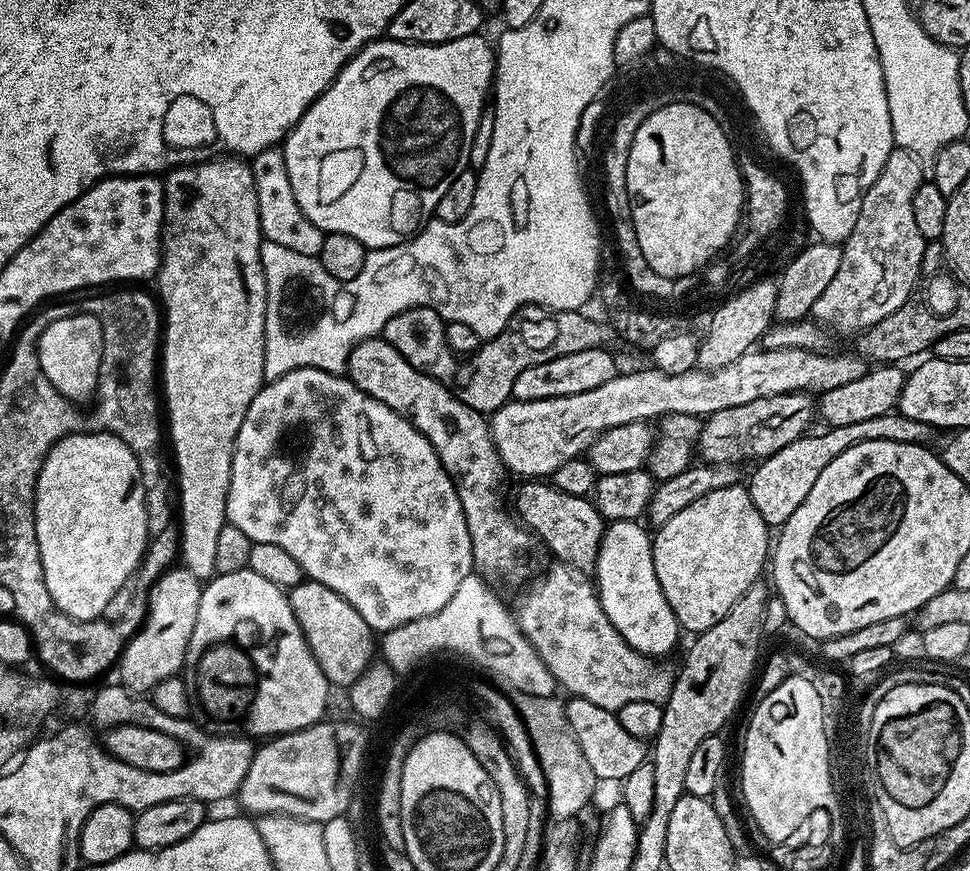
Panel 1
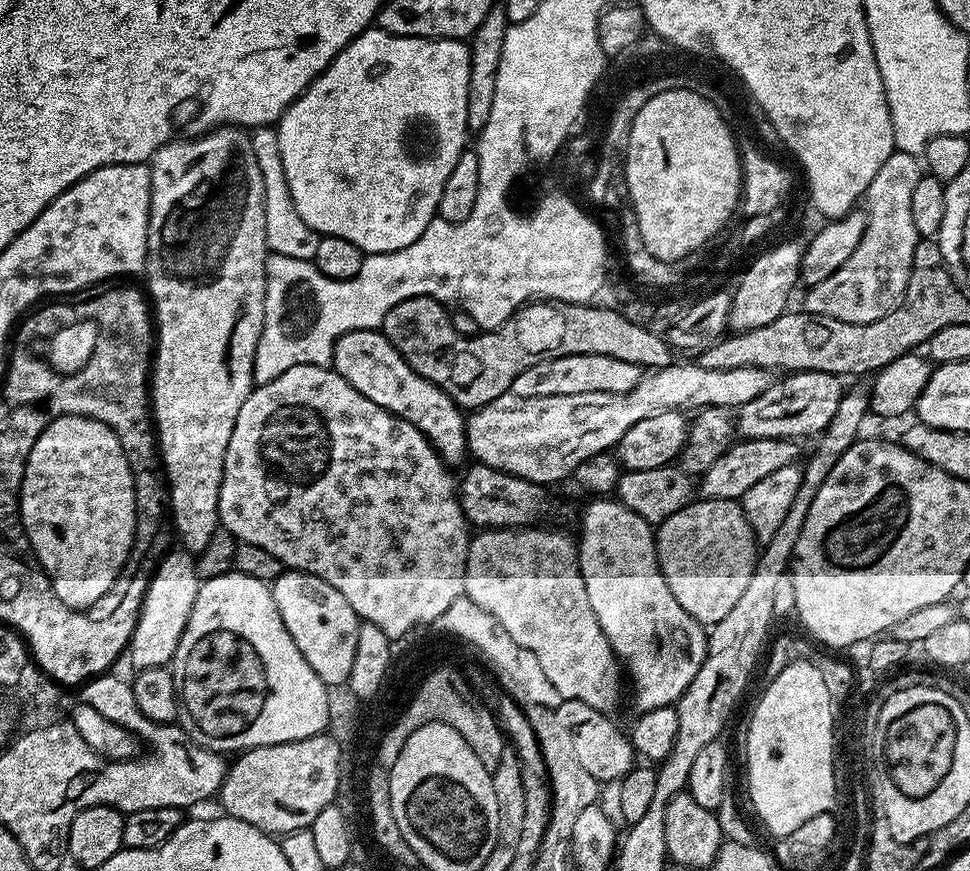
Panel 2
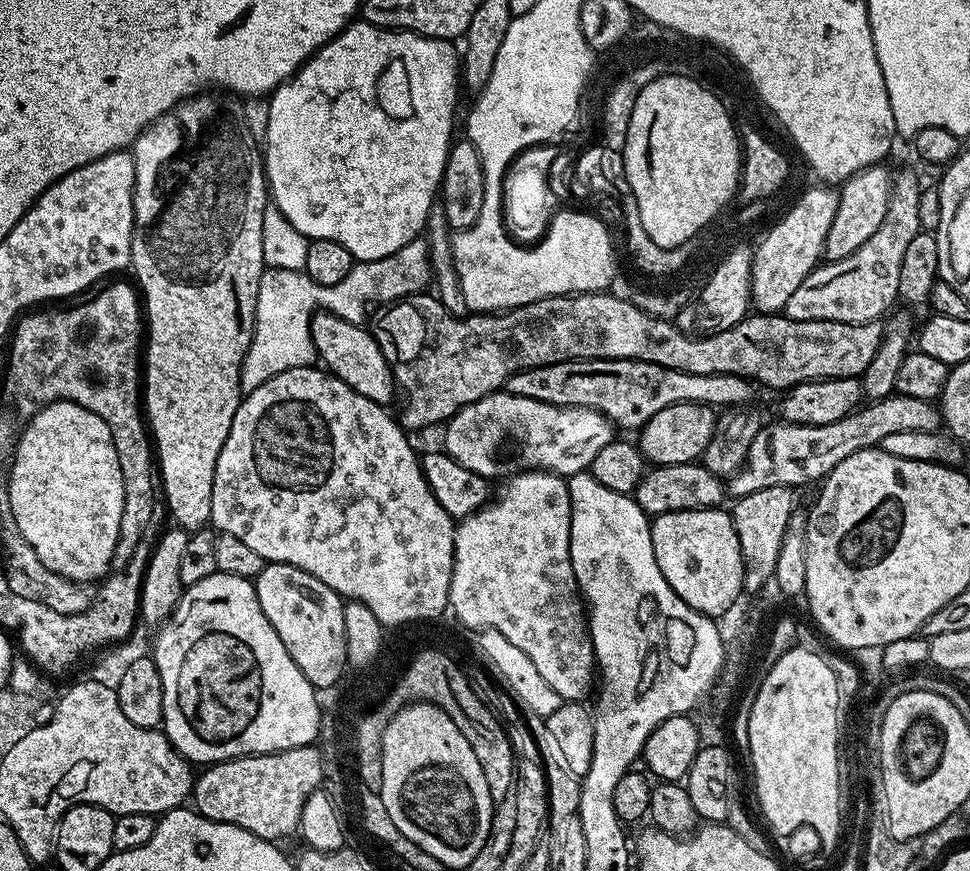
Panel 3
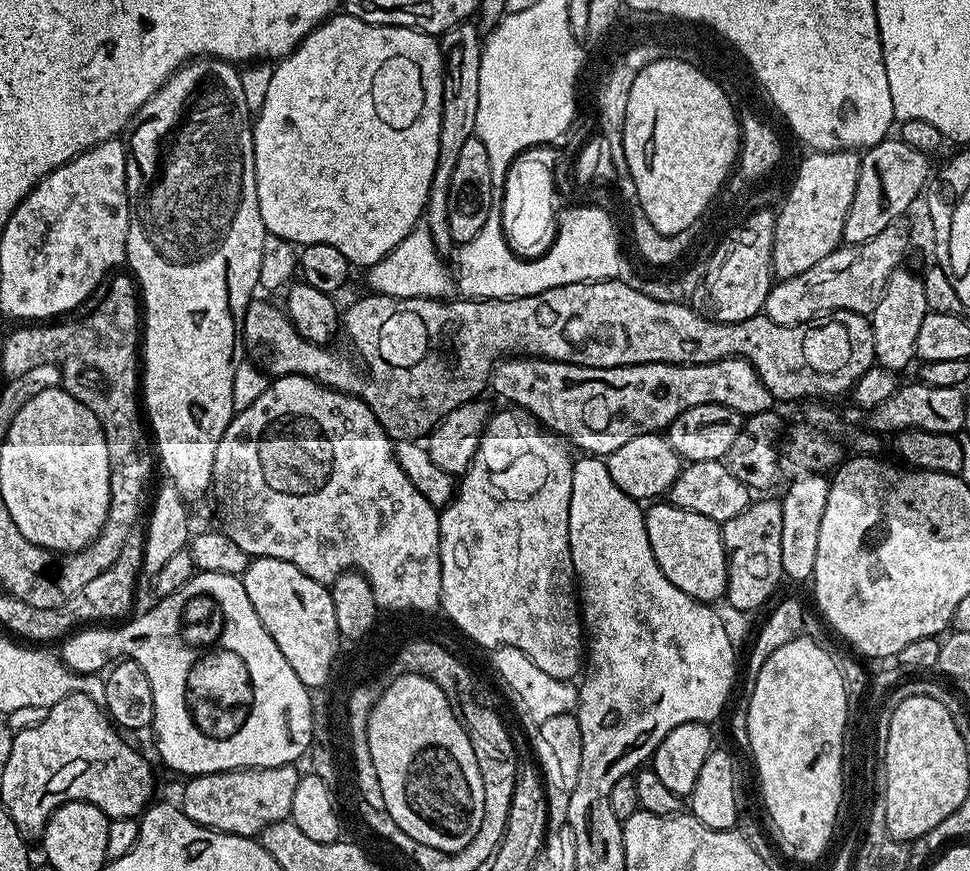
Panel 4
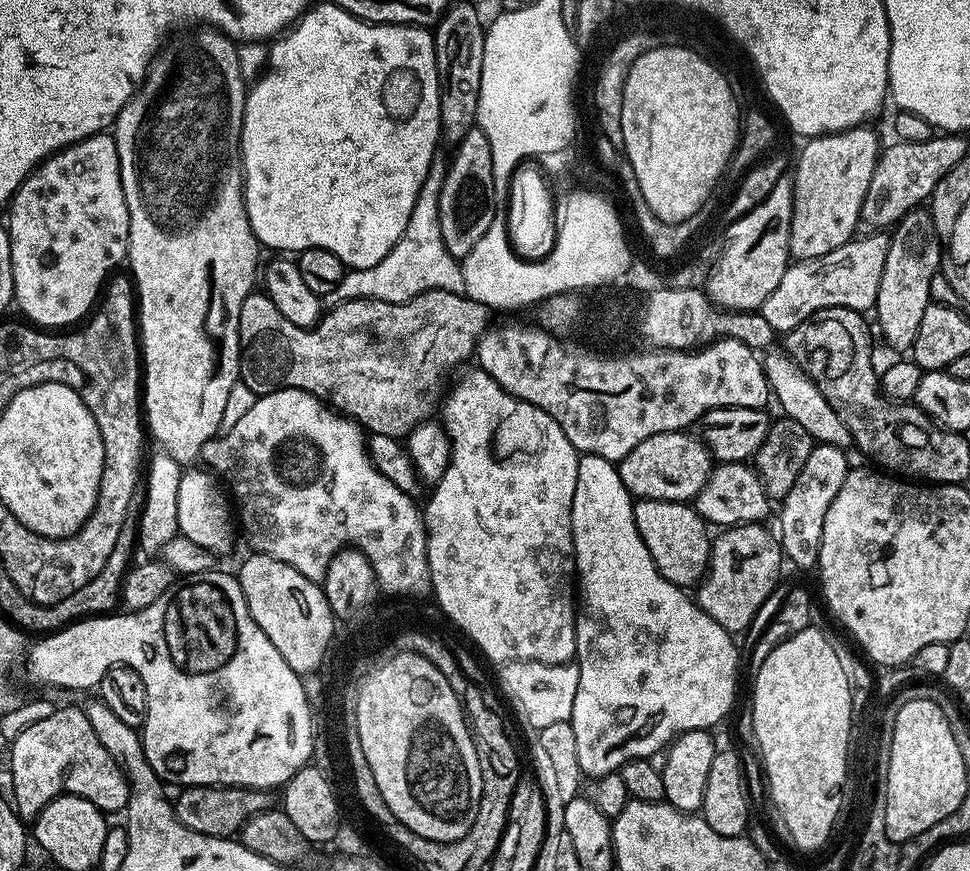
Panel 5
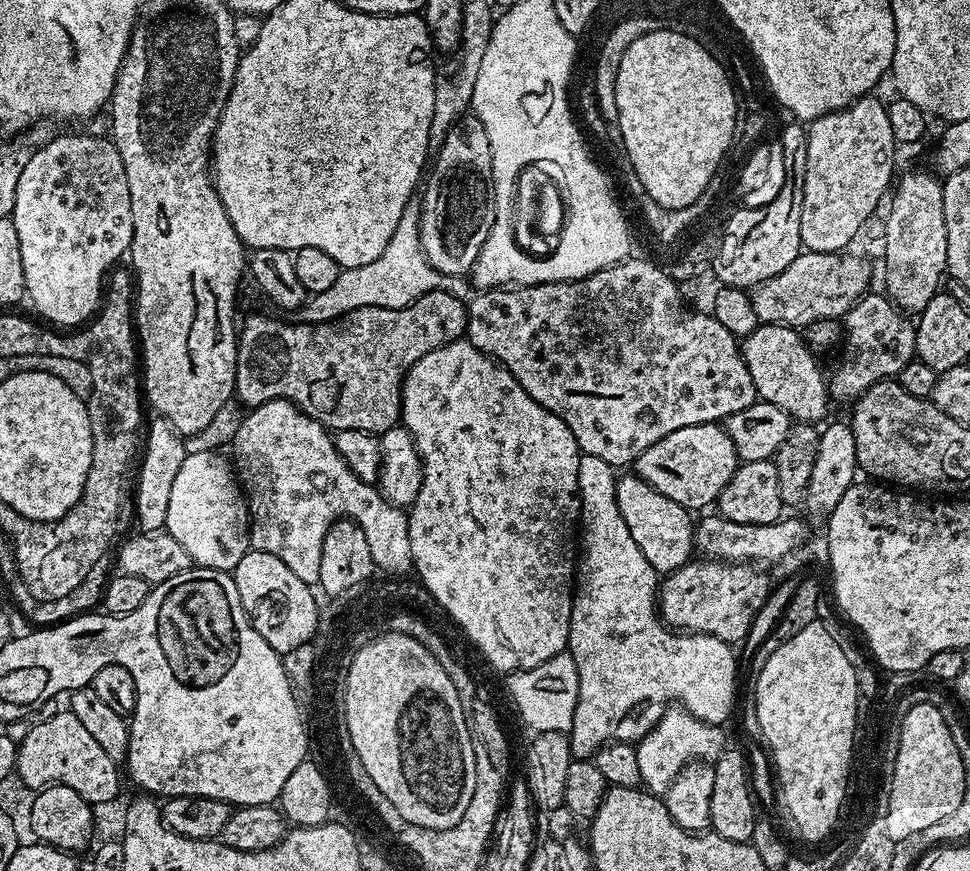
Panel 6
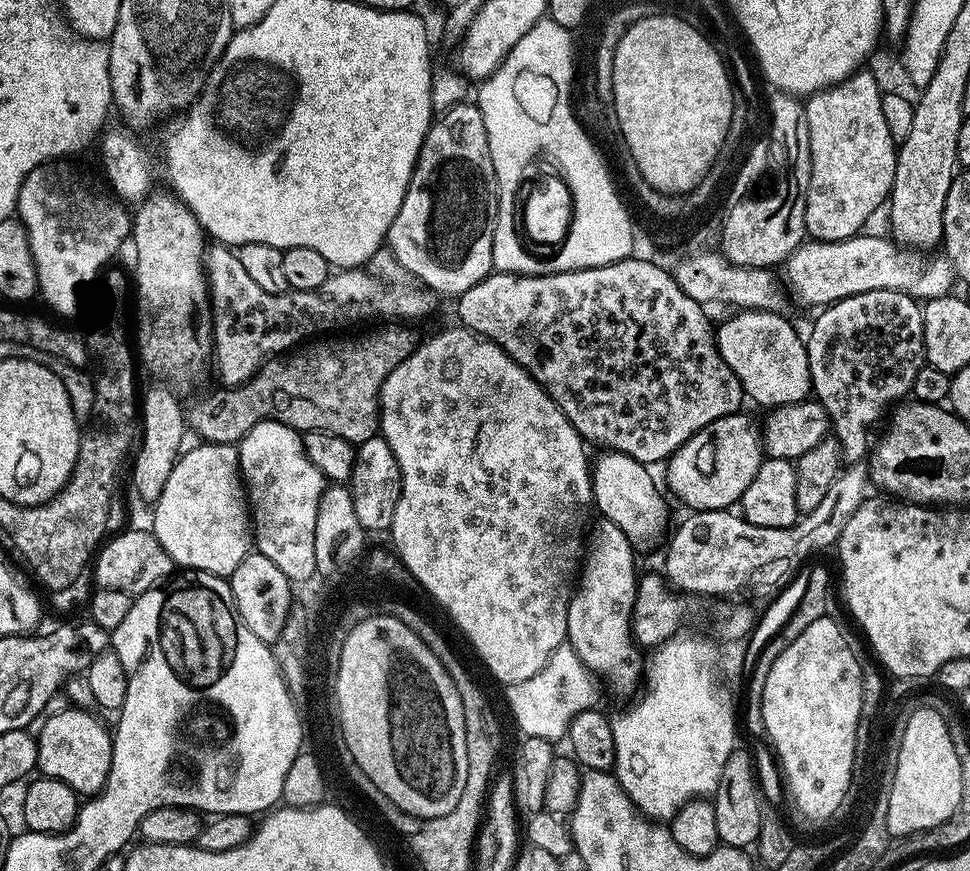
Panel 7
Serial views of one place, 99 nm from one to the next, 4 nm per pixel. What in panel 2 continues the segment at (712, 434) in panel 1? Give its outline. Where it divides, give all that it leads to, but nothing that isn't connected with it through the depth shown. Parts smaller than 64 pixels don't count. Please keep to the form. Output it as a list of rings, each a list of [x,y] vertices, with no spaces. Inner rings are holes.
[[[794,372],[777,379],[777,382],[769,383],[768,389],[758,398],[746,402],[738,409],[734,416],[734,428],[745,440],[754,438],[778,438],[779,440],[799,441],[800,436],[819,437],[821,432],[830,426],[830,418],[838,411],[838,404],[842,402],[846,391],[846,384],[843,379],[829,372]]]

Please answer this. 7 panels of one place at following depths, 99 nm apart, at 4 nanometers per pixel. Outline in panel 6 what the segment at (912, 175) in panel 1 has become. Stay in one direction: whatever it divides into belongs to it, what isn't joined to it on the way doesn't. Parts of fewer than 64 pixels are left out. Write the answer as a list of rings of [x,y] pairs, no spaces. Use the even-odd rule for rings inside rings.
[[[801,251],[800,256],[794,258],[794,262],[786,266],[786,270],[782,270],[782,274],[774,274],[774,278],[756,285],[750,299],[756,311],[757,321],[760,324],[784,324],[787,328],[804,330],[816,320],[844,318],[869,291],[868,283],[872,280],[871,266],[860,256],[848,255],[838,252]]]

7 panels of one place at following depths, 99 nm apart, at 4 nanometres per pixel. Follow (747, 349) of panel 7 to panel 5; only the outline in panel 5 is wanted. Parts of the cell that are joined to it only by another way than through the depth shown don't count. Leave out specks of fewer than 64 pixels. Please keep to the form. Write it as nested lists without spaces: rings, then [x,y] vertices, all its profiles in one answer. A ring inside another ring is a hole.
[[[769,351],[767,353],[769,356],[763,357],[764,373],[775,403],[776,400],[780,403],[779,411],[794,422],[800,423],[806,430],[806,434],[810,434],[816,444],[829,444],[845,450],[851,449],[853,443],[850,430],[846,430],[842,418],[838,418],[838,414],[834,414],[834,410],[828,405],[826,398],[822,398],[822,390],[818,390],[815,382],[800,370],[787,351],[779,351]]]

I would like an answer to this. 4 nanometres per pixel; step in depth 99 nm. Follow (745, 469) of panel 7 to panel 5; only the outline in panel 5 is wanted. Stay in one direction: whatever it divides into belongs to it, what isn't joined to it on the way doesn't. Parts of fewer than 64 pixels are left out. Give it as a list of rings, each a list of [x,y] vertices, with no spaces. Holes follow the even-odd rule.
[[[688,430],[663,432],[646,438],[646,442],[638,442],[638,446],[618,462],[626,490],[641,500],[695,501],[712,473],[714,461],[703,440],[690,433]]]

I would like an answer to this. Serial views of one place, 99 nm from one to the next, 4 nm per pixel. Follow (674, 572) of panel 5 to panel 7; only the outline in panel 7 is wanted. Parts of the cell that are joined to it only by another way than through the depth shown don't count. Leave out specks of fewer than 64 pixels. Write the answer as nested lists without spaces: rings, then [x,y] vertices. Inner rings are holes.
[[[604,450],[599,453],[601,456],[597,458],[595,457],[594,463],[591,465],[590,471],[592,474],[592,499],[594,501],[594,508],[597,513],[601,512],[599,515],[603,517],[603,519],[609,520],[610,522],[614,522],[614,526],[618,526],[618,530],[622,530],[622,534],[626,534],[626,538],[628,541],[633,544],[637,549],[644,548],[647,544],[656,543],[664,534],[669,531],[668,528],[668,504],[664,501],[665,493],[662,491],[660,493],[660,488],[656,485],[656,480],[651,476],[649,465],[643,464],[642,462],[638,462],[634,458],[630,458],[626,454],[622,454],[621,452],[614,452],[611,450]]]

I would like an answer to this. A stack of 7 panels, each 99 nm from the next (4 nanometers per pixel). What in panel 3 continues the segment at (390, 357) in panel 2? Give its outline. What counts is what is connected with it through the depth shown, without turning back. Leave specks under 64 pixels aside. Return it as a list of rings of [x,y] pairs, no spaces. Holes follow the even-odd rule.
[[[319,310],[312,316],[312,341],[316,347],[319,363],[332,375],[337,376],[342,382],[346,382],[346,386],[350,386],[350,390],[358,390],[358,394],[362,394],[362,398],[370,398],[375,404],[391,405],[392,391],[395,393],[398,385],[392,378],[392,367],[386,362],[378,342],[367,327],[346,322],[341,316],[335,316],[330,311]]]

